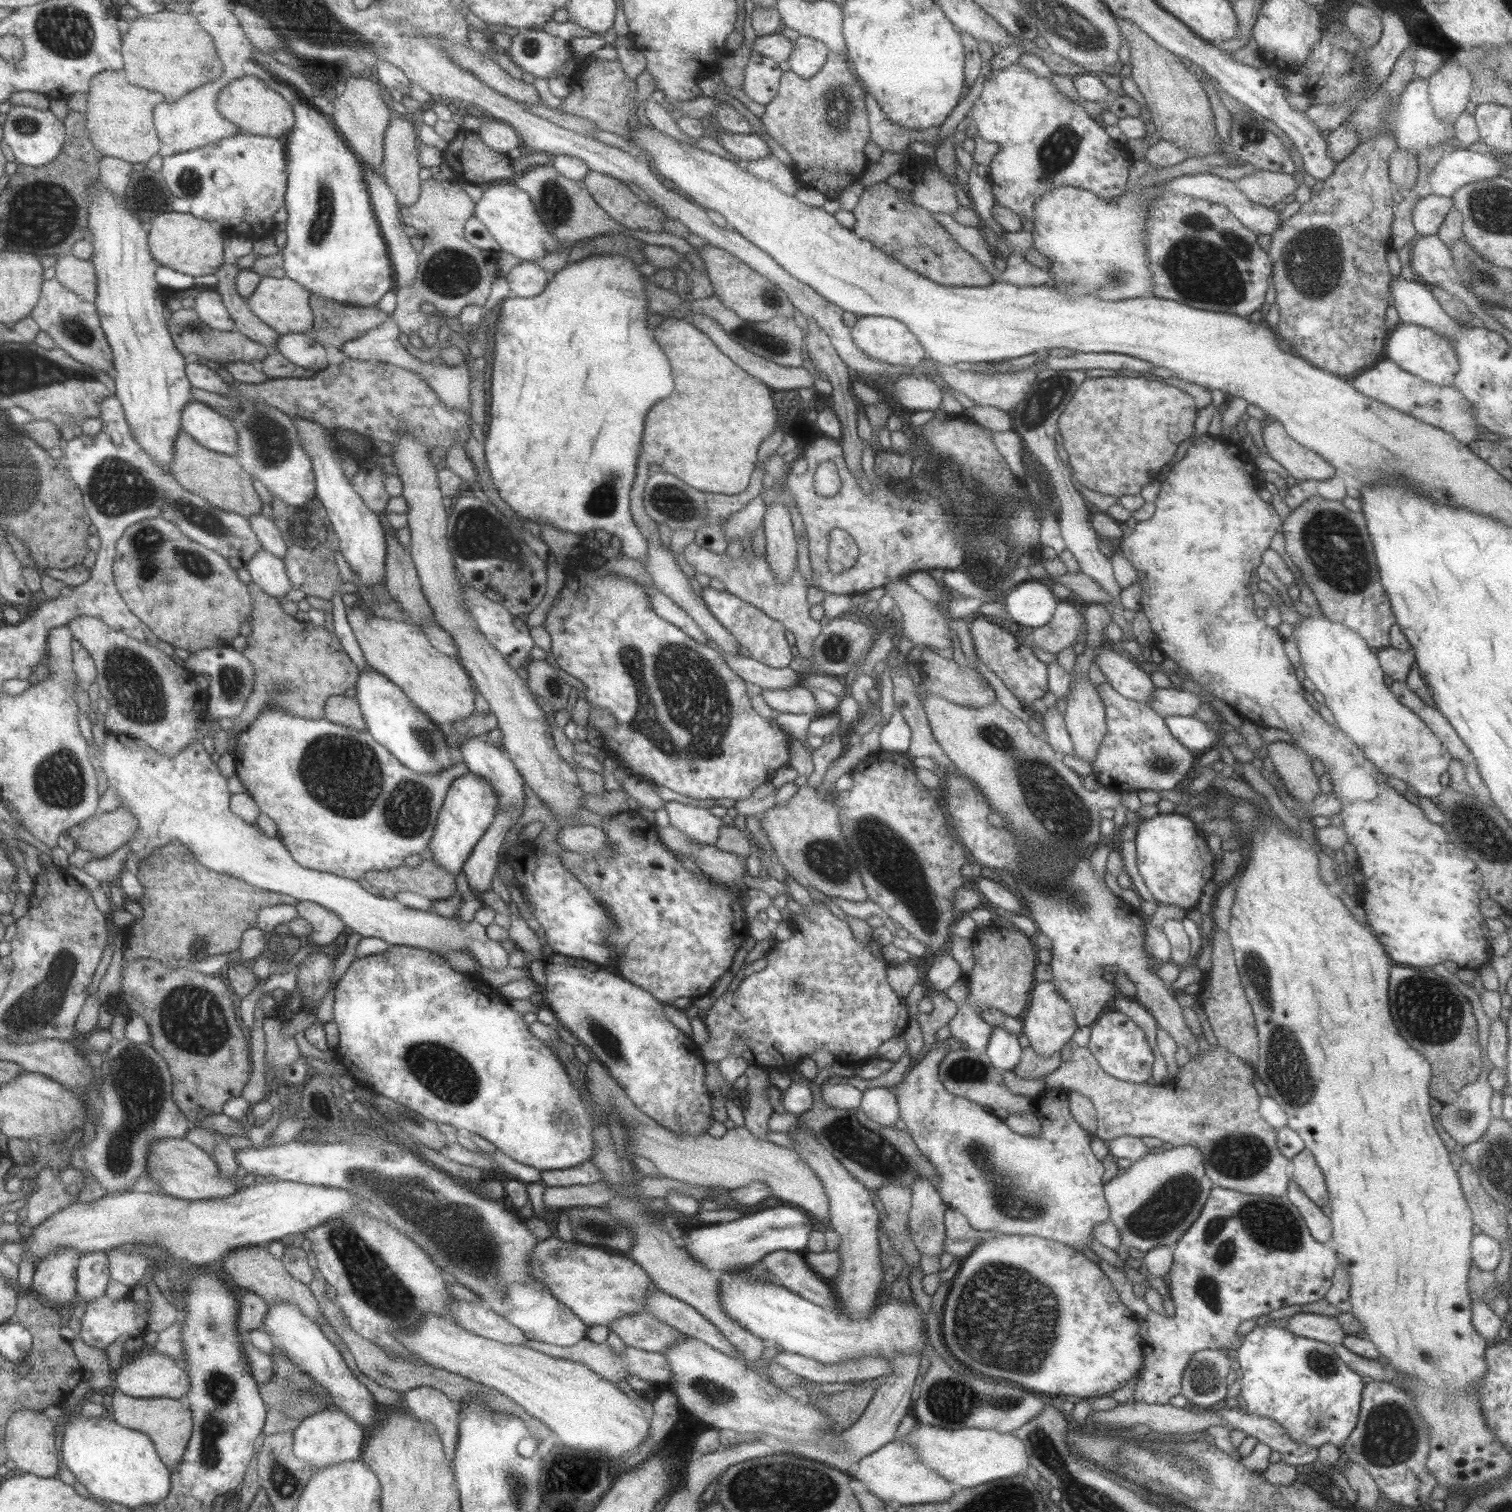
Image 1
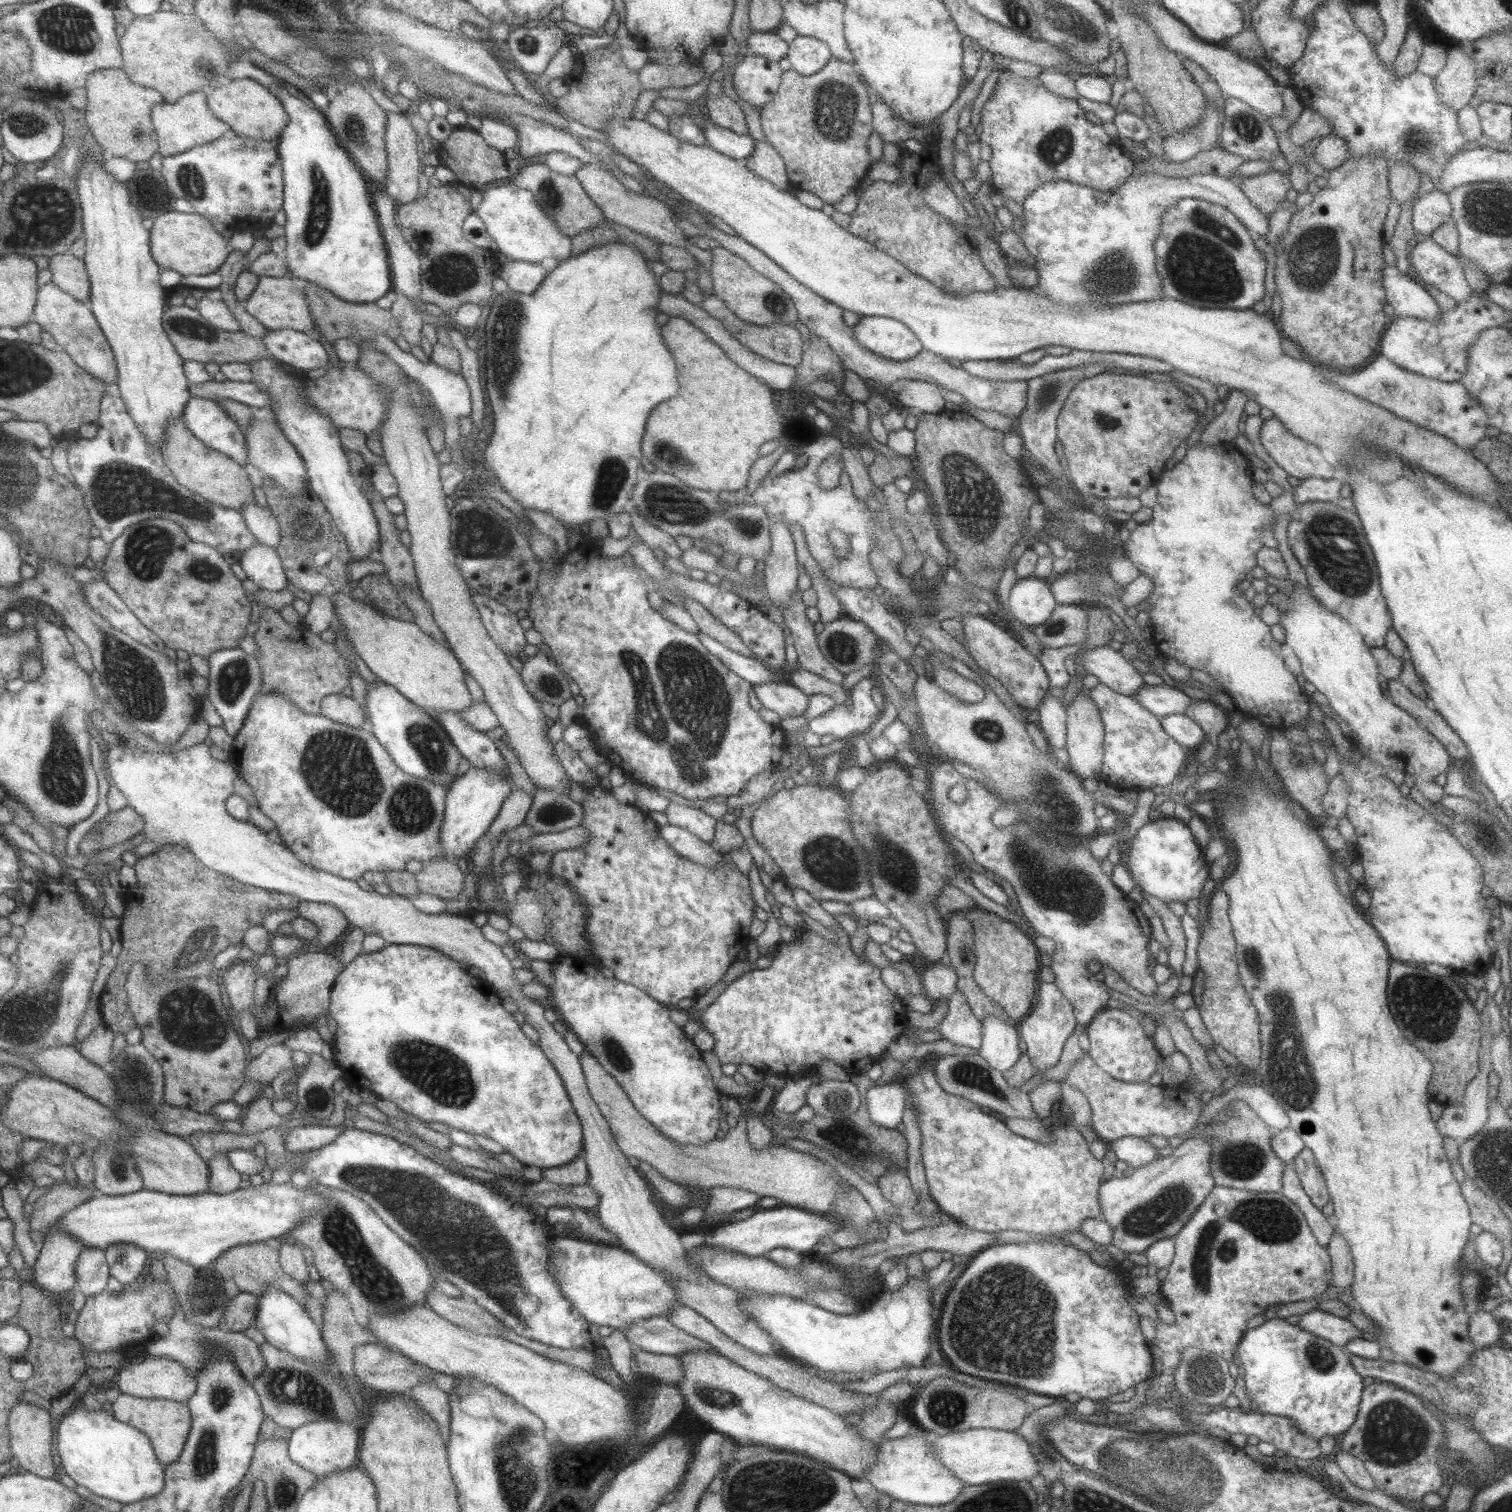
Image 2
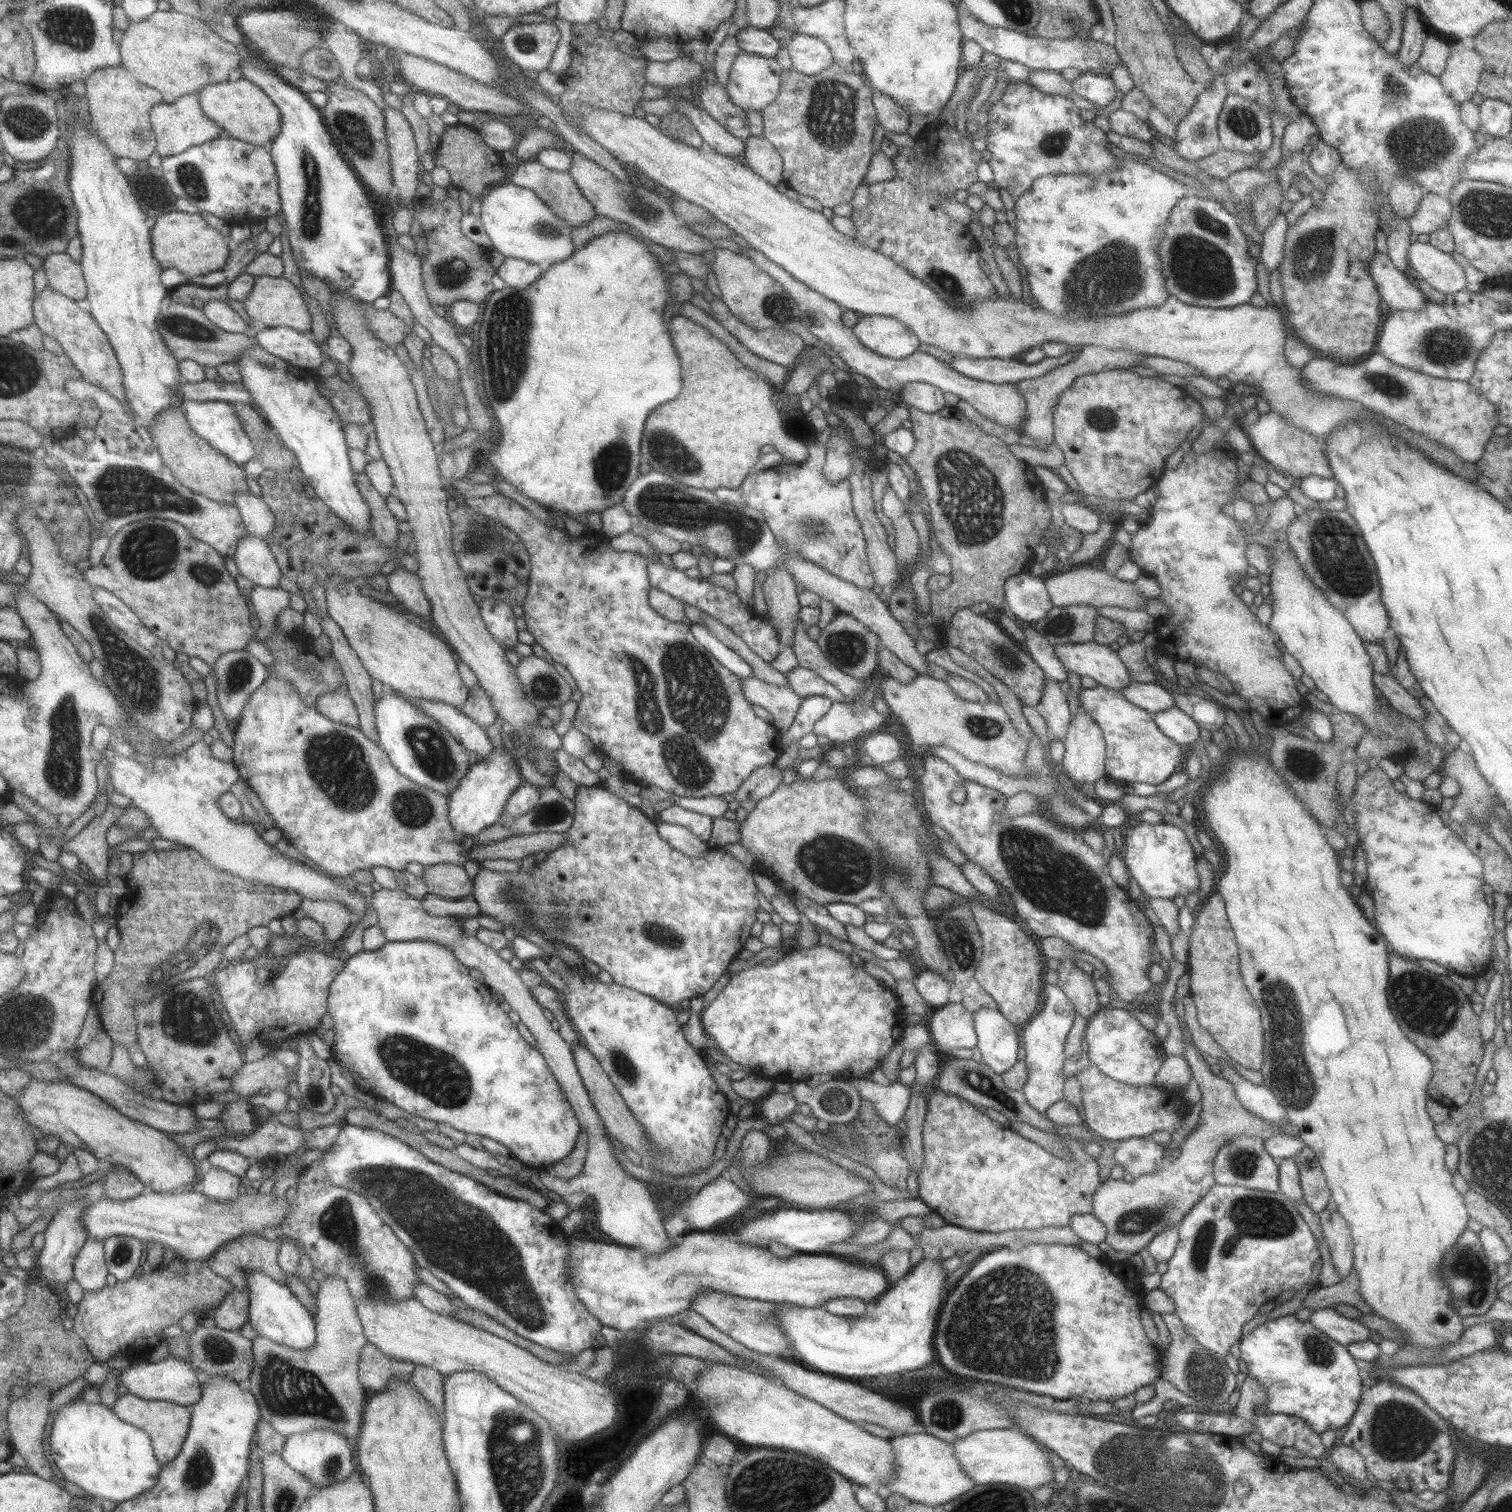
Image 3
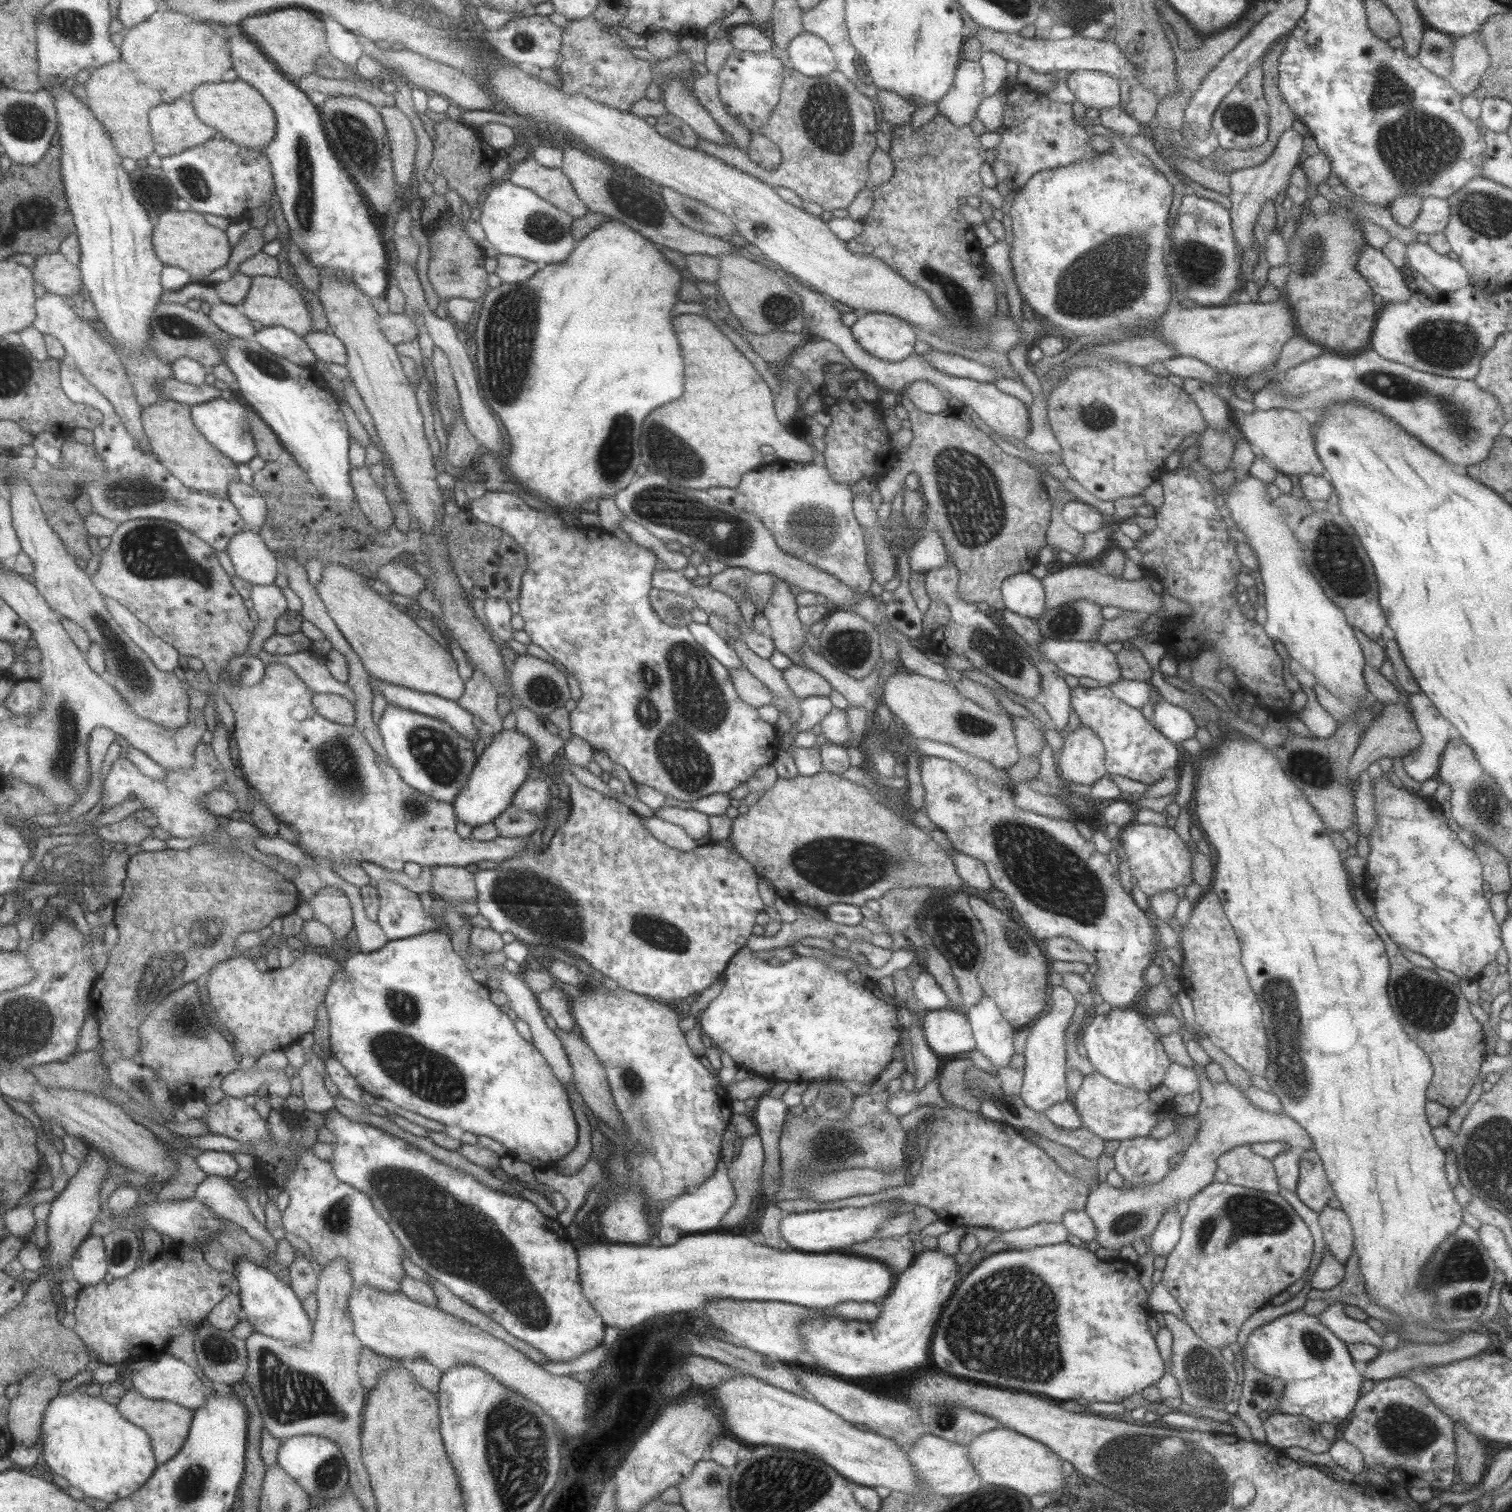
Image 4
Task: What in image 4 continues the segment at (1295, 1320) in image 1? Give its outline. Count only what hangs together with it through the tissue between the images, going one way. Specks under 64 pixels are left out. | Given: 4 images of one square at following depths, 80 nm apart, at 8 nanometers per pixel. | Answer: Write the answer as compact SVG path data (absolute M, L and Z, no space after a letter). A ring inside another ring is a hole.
M1333 1301L1317 1315L1319 1324L1323 1324L1337 1340L1345 1344L1366 1343L1375 1349L1386 1350L1383 1338L1372 1330L1365 1321L1355 1320L1344 1313L1344 1304Z

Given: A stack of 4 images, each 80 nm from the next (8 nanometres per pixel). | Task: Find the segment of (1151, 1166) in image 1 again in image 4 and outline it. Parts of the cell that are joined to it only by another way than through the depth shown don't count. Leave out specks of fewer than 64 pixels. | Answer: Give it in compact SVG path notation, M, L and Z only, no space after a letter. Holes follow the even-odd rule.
M1194 1063L1193 1070L1199 1081L1201 1100L1196 1114L1200 1124L1195 1139L1186 1146L1181 1161L1176 1162L1175 1169L1171 1167L1159 1182L1142 1182L1133 1184L1131 1188L1127 1188L1126 1183L1122 1187L1113 1187L1106 1182L1099 1182L1087 1195L1084 1213L1093 1222L1094 1239L1099 1246L1119 1251L1122 1246L1131 1246L1132 1240L1142 1240L1142 1236L1150 1236L1163 1211L1177 1206L1184 1208L1187 1200L1213 1182L1217 1157L1235 1146L1258 1142L1284 1142L1299 1151L1313 1147L1303 1128L1283 1111L1264 1111L1252 1105L1240 1089L1226 1081L1209 1083L1200 1065Z

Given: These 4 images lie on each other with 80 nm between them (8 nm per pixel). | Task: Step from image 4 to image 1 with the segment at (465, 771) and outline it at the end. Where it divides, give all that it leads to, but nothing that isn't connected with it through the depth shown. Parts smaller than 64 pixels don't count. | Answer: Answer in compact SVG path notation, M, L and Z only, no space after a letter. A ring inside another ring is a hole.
M368 665L358 673L354 686L368 733L384 746L405 768L417 774L437 774L452 764L445 729L419 710L388 678Z

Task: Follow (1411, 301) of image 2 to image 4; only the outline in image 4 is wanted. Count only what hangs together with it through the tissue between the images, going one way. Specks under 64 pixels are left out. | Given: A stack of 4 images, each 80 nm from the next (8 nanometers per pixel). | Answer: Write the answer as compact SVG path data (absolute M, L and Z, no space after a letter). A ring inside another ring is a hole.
M1363 245L1356 258L1355 270L1384 302L1407 300L1412 286L1404 281L1397 267L1380 250Z

